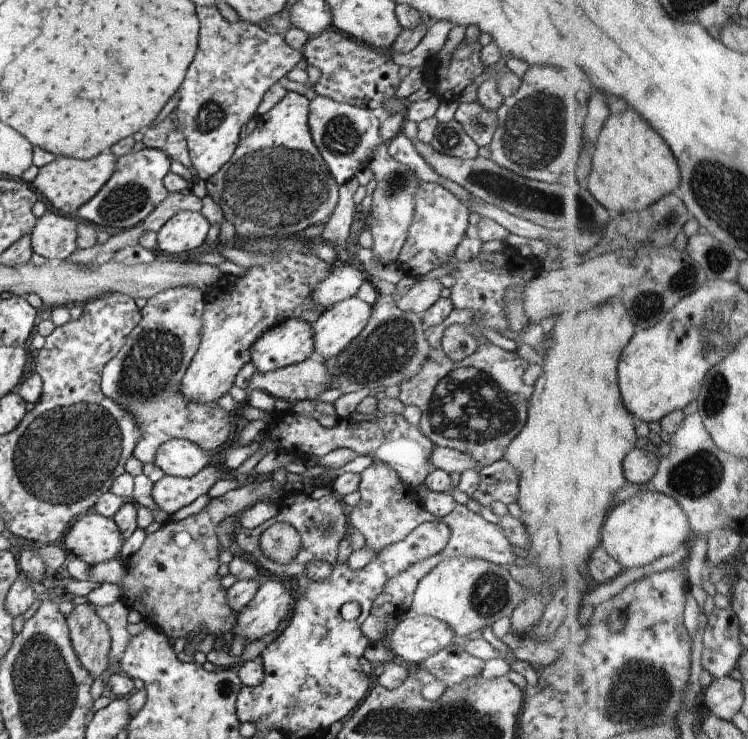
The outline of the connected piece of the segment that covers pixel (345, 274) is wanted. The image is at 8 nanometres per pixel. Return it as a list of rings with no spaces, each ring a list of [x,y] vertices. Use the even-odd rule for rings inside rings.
[[[359,265],[334,266],[331,274],[316,288],[313,300],[322,309],[330,309],[342,300],[354,297],[367,280],[368,275]]]

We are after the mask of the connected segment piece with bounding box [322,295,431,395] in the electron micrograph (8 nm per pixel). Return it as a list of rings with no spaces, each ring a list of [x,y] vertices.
[[[379,295],[371,308],[371,318],[358,337],[352,340],[338,356],[322,359],[329,371],[330,388],[338,389],[344,395],[364,390],[364,388],[380,391],[413,378],[421,369],[421,365],[426,361],[428,352],[431,350],[425,338],[425,330],[426,326],[422,323],[420,316],[399,310],[392,295]]]

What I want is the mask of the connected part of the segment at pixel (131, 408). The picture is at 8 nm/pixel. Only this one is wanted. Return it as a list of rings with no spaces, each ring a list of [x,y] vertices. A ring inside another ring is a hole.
[[[189,285],[164,290],[148,299],[146,306],[140,310],[140,323],[130,332],[118,354],[104,366],[99,388],[105,398],[113,400],[133,417],[140,432],[140,439],[133,450],[133,455],[144,465],[155,463],[155,455],[160,446],[175,439],[187,439],[213,455],[232,439],[233,420],[216,401],[200,403],[186,399],[181,394],[181,381],[185,378],[190,362],[201,344],[203,296],[204,292]]]

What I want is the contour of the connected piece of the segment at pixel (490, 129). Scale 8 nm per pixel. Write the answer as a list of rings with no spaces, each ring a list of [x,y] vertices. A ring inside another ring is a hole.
[[[460,103],[454,119],[478,147],[488,147],[497,130],[494,112],[486,111],[479,103]]]

